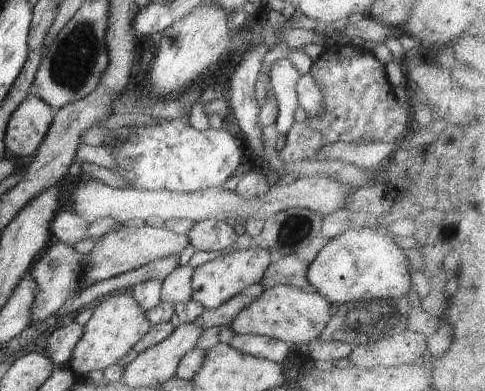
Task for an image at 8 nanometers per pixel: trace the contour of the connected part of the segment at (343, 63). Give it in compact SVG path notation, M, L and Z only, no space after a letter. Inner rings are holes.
M332 42L330 47L327 47L318 59L312 63L310 73L321 88L323 109L317 116L307 115L305 121L293 122L291 129L286 133L285 147L283 147L281 153L278 153L283 163L313 159L313 156L321 147L337 143L337 141L365 144L369 142L387 142L395 147L398 140L402 141L414 131L410 102L399 105L394 90L395 87L387 80L384 65L369 50L351 44L340 45Z

